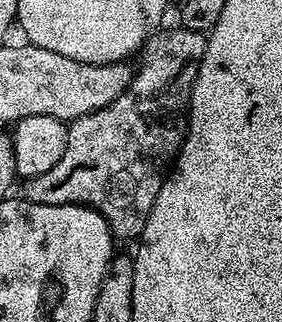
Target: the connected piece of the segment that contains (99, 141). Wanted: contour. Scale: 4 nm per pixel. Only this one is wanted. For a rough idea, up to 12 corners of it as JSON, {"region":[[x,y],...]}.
{"region":[[157,31],[23,199],[135,241],[188,135],[205,33]]}

